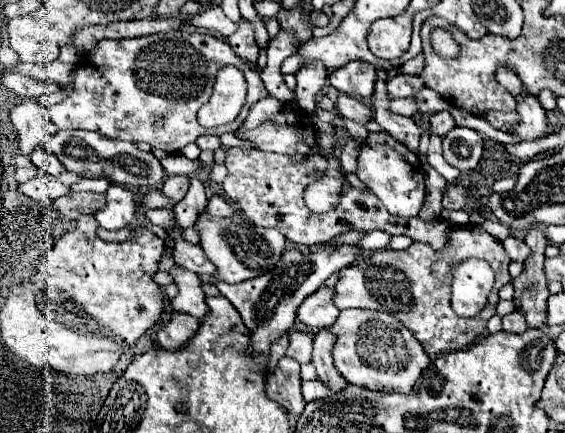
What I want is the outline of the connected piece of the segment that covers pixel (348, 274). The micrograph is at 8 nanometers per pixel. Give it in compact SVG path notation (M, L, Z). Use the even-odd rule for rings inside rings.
M467 223L463 227L453 225L448 236L447 245L435 251L427 243L413 243L405 251L381 249L371 253L361 265L349 265L339 271L339 279L335 283L335 297L333 303L339 309L375 309L385 313L397 313L397 319L409 327L423 349L435 357L447 351L467 349L477 341L477 337L487 327L489 317L496 313L497 291L511 281L507 265L511 259L507 257L503 245L495 241L481 225ZM476 257L483 259L495 271L495 285L489 296L489 303L485 305L479 317L459 317L451 309L451 281L453 268L460 262Z

